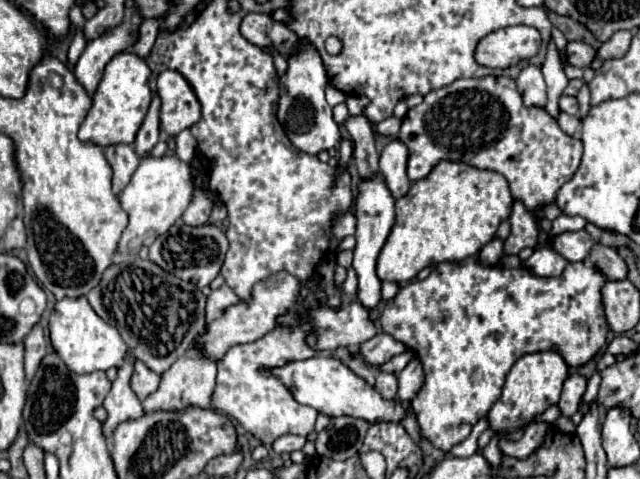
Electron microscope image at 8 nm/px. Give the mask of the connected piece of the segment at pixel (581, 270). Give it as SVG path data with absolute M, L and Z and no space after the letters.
M476 256L458 264L442 262L426 280L404 284L400 292L384 304L380 326L382 332L412 350L424 366L424 386L412 400L422 434L444 452L468 438L474 424L484 418L490 406L500 398L504 380L514 362L526 354L554 350L560 352L570 368L588 364L602 348L606 348L610 330L602 304L604 284L606 276L600 274L596 266L584 262L570 262L560 276L540 278L526 266L482 266Z

